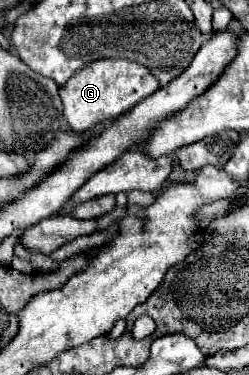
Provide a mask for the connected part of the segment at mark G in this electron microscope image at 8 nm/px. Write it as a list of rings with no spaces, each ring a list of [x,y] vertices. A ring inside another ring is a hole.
[[[99,60],[77,72],[61,90],[63,114],[73,132],[87,132],[97,124],[117,120],[121,114],[129,112],[143,98],[159,90],[157,78],[141,64],[131,60]]]

